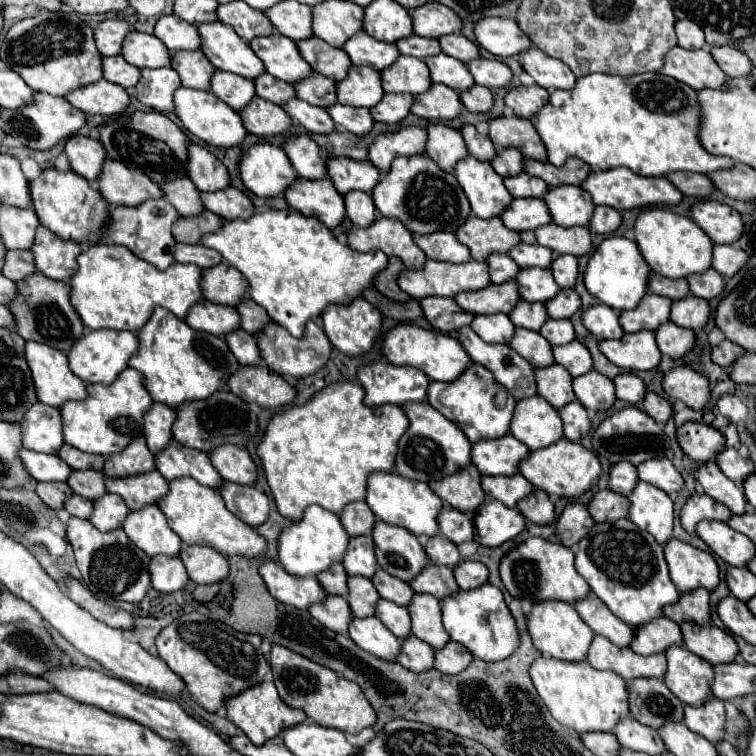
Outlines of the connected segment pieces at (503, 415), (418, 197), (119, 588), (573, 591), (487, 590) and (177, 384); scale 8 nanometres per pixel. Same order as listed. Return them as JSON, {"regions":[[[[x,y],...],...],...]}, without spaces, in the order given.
{"regions":[[[[473,362],[455,382],[431,382],[427,396],[429,396],[429,404],[437,408],[445,418],[455,422],[471,442],[479,442],[479,440],[503,438],[511,430],[511,418],[517,402],[511,394],[507,394],[505,402],[499,404],[497,402],[499,392],[501,386],[491,376],[491,372]]],[[[427,156],[395,158],[391,172],[381,178],[371,196],[381,216],[401,220],[413,234],[453,232],[471,216],[471,206],[457,178],[453,174],[443,172]]],[[[71,516],[67,522],[67,540],[73,546],[75,560],[83,576],[83,584],[93,594],[105,594],[113,596],[115,600],[133,602],[133,604],[141,602],[147,596],[151,588],[151,576],[147,564],[151,564],[151,558],[143,554],[143,550],[139,550],[133,542],[129,542],[123,530],[101,532],[95,530],[95,526],[91,526],[89,520]]],[[[529,538],[527,542],[505,554],[501,560],[501,580],[513,598],[529,600],[531,604],[547,600],[573,604],[591,594],[591,588],[587,586],[587,582],[583,582],[583,578],[579,578],[579,572],[575,570],[573,550],[545,538]]],[[[485,584],[475,590],[461,590],[445,600],[441,600],[443,608],[443,626],[449,632],[451,640],[463,644],[475,658],[485,662],[497,662],[509,658],[519,648],[519,632],[511,610],[507,608],[503,594],[499,588]]],[[[157,308],[137,336],[141,346],[137,356],[129,360],[129,366],[143,374],[151,398],[171,408],[177,408],[183,402],[209,398],[227,386],[227,378],[239,370],[239,362],[231,354],[225,338],[193,330],[185,320],[175,318],[169,310]]]]}

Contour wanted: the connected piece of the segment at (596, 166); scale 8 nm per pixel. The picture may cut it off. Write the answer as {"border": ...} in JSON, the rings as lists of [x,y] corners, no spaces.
{"border":[[[587,74],[577,80],[573,90],[553,90],[549,102],[535,116],[535,128],[547,146],[549,162],[563,166],[567,158],[579,158],[593,170],[611,170],[625,166],[639,176],[667,176],[677,170],[699,174],[713,174],[715,170],[729,170],[735,166],[731,158],[719,158],[703,150],[699,142],[699,102],[697,92],[665,74],[639,76],[611,76]]]}

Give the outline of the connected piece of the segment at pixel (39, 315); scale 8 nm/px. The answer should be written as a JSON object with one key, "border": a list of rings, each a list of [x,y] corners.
{"border":[[[35,274],[19,282],[17,290],[19,296],[9,304],[9,308],[15,314],[17,332],[21,338],[53,346],[61,352],[69,352],[71,346],[85,334],[85,326],[79,322],[79,314],[75,314],[75,308],[71,306],[71,286],[67,282]]]}

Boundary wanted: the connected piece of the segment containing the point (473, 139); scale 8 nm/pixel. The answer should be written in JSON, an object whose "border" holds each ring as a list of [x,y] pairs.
{"border":[[[471,124],[463,126],[461,134],[465,138],[465,144],[467,144],[467,150],[471,156],[475,156],[477,160],[483,160],[483,162],[491,162],[491,158],[495,158],[495,154],[497,154],[495,144],[491,142],[489,136],[481,136],[475,130],[475,126],[471,126]]]}

